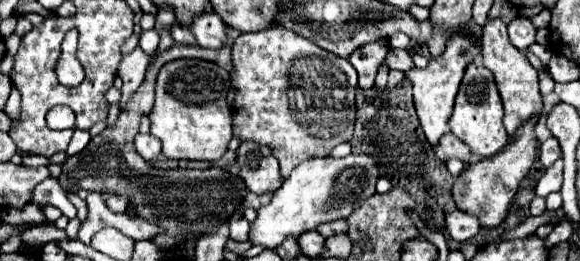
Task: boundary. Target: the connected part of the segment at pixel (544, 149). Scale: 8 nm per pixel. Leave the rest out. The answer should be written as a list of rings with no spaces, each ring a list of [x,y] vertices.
[[[550,137],[550,139],[546,139],[542,145],[540,145],[540,163],[544,165],[544,167],[550,167],[556,159],[560,159],[562,157],[562,151],[560,151],[560,143],[558,143],[558,139],[554,139],[554,137]]]

